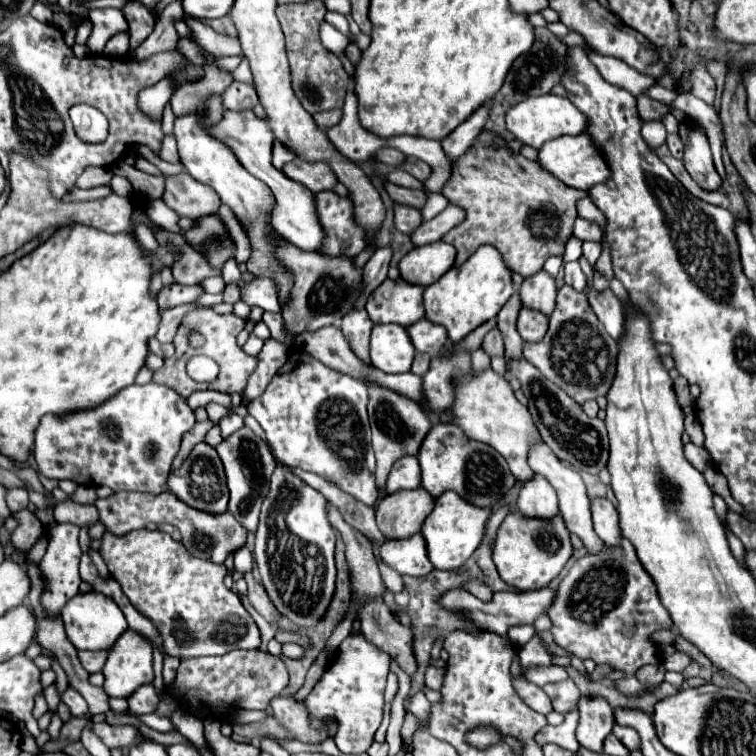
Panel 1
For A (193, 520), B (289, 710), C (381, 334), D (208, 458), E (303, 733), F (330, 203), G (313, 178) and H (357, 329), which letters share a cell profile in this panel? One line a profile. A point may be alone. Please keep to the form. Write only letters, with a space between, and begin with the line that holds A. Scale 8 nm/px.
A
B E
C
D
F
G
H

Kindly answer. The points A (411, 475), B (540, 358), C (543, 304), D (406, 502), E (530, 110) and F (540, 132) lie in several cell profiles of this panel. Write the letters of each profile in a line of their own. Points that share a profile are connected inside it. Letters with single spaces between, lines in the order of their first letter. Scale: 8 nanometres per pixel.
A
B
C
D
E F

